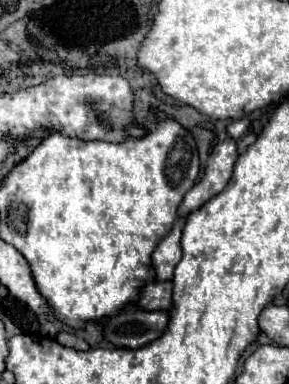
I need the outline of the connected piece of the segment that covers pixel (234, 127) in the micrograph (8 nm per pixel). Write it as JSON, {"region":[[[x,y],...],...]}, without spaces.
{"region":[[[238,119],[238,121],[232,121],[228,127],[226,127],[226,133],[232,137],[232,139],[240,139],[246,131],[246,127],[250,125],[248,119]]]}

